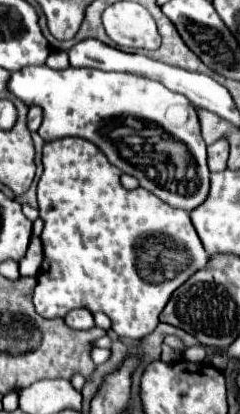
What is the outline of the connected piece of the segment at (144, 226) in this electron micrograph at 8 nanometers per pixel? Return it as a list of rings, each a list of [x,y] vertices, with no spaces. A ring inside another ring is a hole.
[[[64,137],[64,139],[58,139],[58,141],[46,143],[44,145],[44,153],[42,153],[42,163],[44,163],[44,173],[42,173],[40,181],[38,181],[38,209],[40,209],[40,217],[44,221],[44,231],[40,235],[42,247],[44,247],[44,261],[42,261],[42,267],[40,267],[38,275],[36,275],[36,279],[38,279],[38,285],[34,289],[34,307],[36,307],[36,311],[42,317],[46,317],[46,319],[64,317],[68,311],[78,309],[78,307],[84,307],[84,309],[88,309],[92,313],[102,311],[102,313],[106,313],[110,317],[112,329],[120,337],[128,337],[128,339],[142,339],[142,337],[146,337],[160,323],[158,315],[166,307],[172,291],[176,291],[190,275],[194,275],[194,271],[198,271],[200,267],[206,267],[206,263],[210,259],[206,255],[200,239],[198,239],[196,229],[192,227],[190,215],[184,209],[174,209],[174,207],[162,203],[162,199],[158,199],[156,195],[152,195],[150,191],[146,191],[142,187],[132,189],[132,191],[124,189],[120,185],[120,171],[118,171],[118,167],[114,167],[112,163],[108,163],[106,155],[94,143],[90,143],[86,139],[80,139],[80,137]]]

